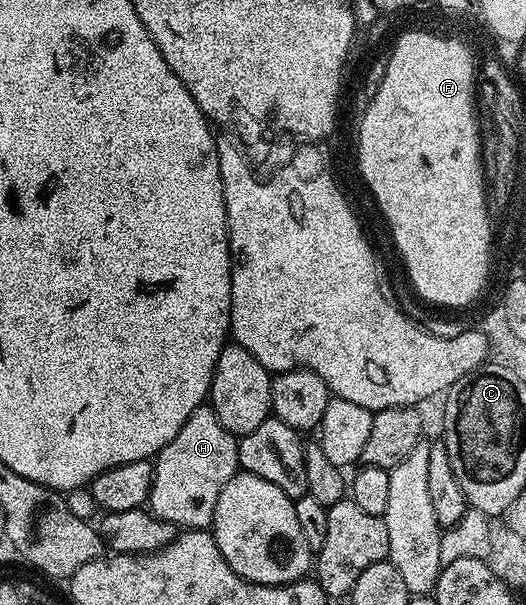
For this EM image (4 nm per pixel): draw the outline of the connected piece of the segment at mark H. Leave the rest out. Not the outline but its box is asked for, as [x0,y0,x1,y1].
[148,406,240,530]

